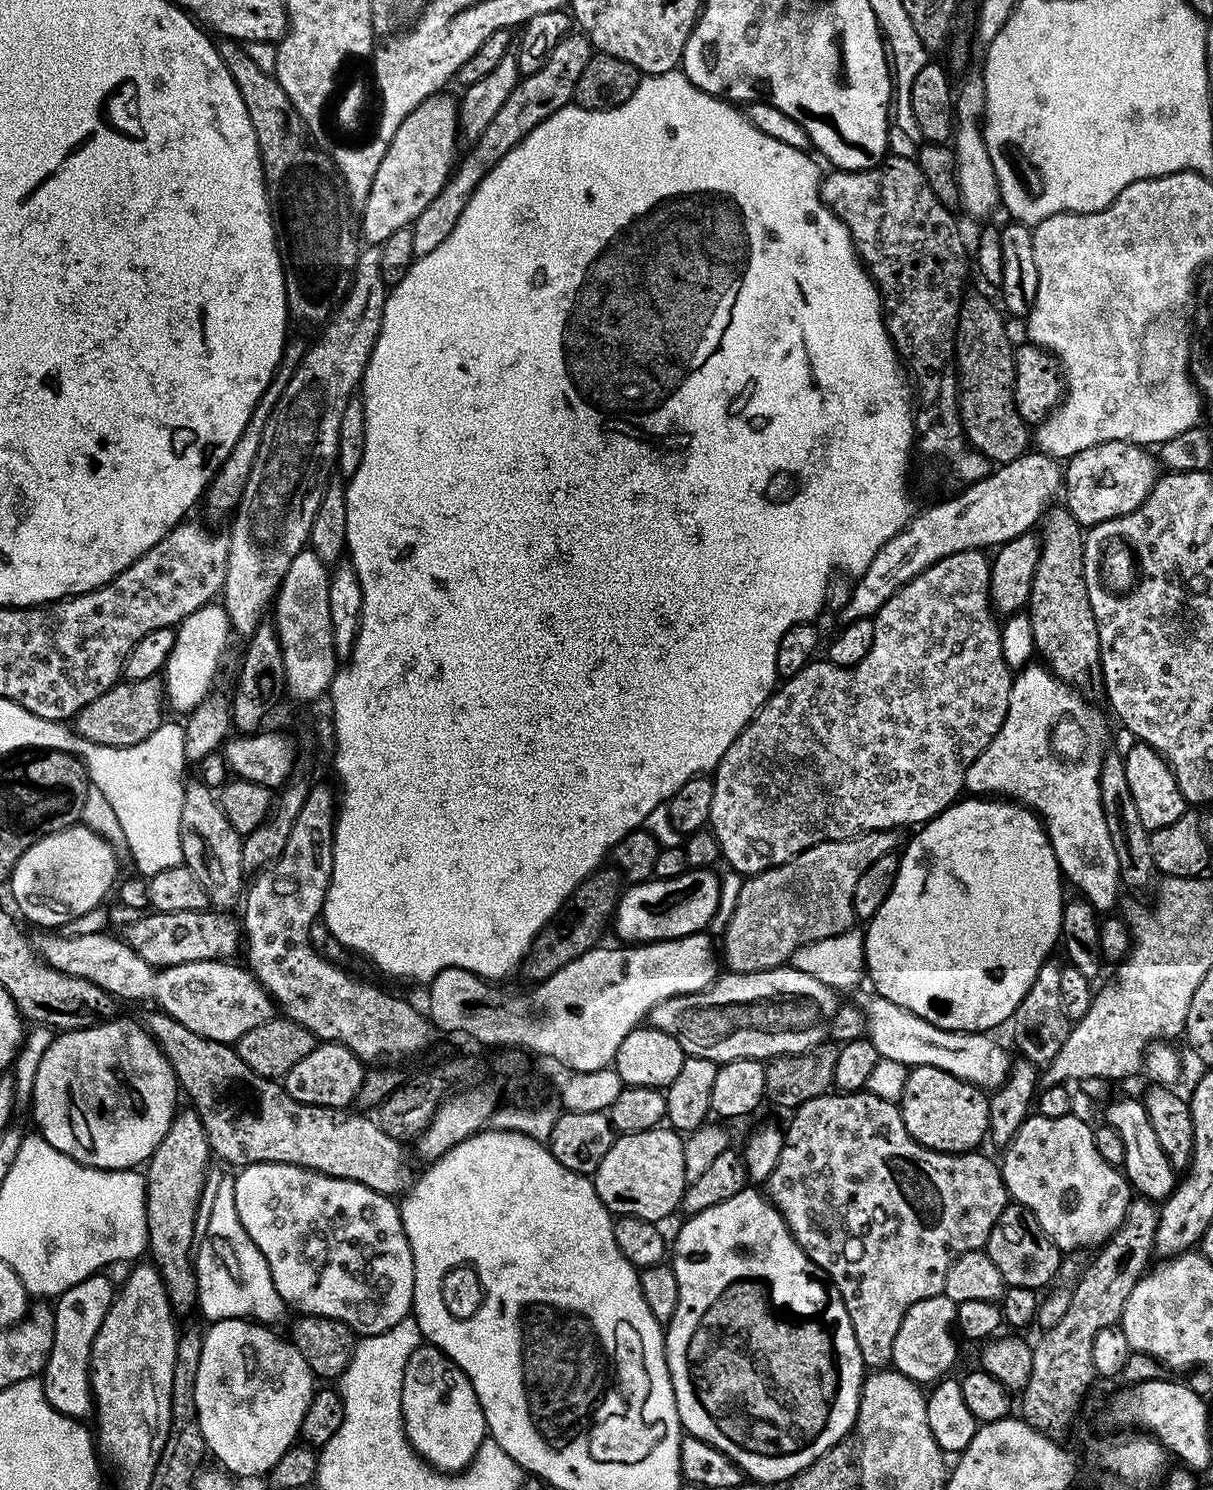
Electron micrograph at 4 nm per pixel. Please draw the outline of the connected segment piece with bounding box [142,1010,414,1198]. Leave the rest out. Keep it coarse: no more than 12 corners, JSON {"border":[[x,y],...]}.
{"border":[[142,1023],[215,1159],[302,1166],[389,1198],[409,1149],[371,1115],[298,1102],[233,1045]]}

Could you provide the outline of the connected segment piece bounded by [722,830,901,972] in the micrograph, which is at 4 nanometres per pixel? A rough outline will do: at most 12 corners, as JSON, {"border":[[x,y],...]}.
{"border":[[896,830],[822,842],[747,877],[722,935],[734,972],[848,931]]}

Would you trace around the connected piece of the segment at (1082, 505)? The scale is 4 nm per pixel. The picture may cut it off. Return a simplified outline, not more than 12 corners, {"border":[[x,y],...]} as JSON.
{"border":[[1102,442],[1068,457],[1062,500],[1085,529],[1153,495],[1147,447]]}

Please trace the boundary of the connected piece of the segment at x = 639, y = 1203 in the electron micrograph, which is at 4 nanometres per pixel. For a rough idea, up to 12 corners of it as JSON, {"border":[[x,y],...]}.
{"border":[[681,1133],[617,1135],[594,1173],[613,1217],[664,1222],[688,1183]]}

